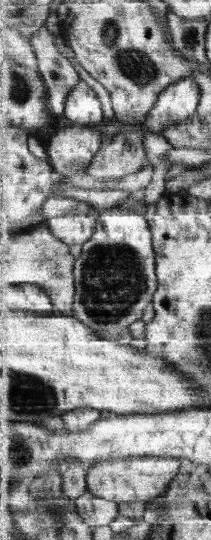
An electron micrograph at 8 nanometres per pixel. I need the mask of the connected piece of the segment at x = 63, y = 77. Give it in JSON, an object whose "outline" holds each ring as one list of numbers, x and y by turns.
{"outline":[[44,26,33,37,28,54,46,84,53,116,64,115,67,98,81,81,79,74,56,47,53,34]]}

